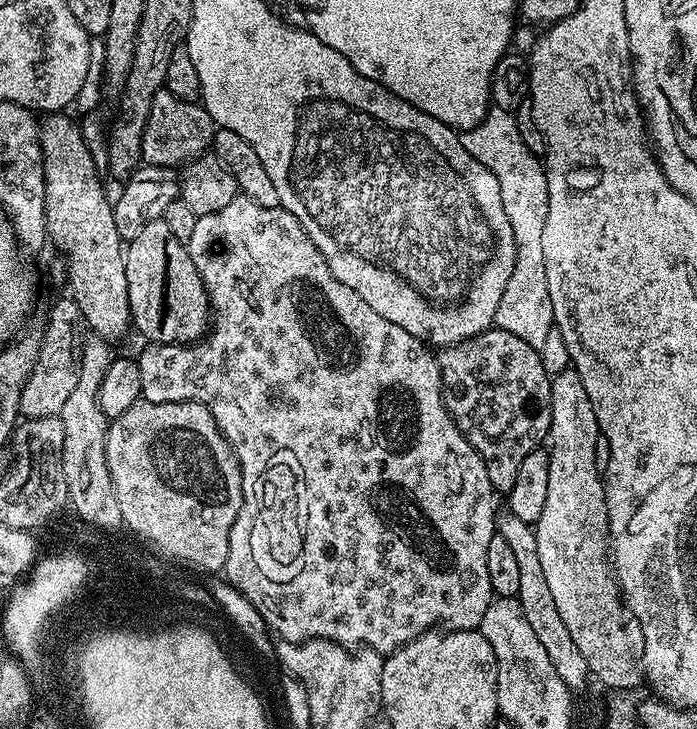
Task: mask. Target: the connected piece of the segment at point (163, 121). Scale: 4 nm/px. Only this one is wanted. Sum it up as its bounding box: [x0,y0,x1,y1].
[142,90,214,168]

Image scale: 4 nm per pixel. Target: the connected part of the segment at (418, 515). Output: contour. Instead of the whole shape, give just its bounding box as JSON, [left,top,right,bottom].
[138,194,497,654]

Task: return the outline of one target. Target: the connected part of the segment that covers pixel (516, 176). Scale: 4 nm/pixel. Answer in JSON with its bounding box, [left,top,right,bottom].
[459,107,553,350]

